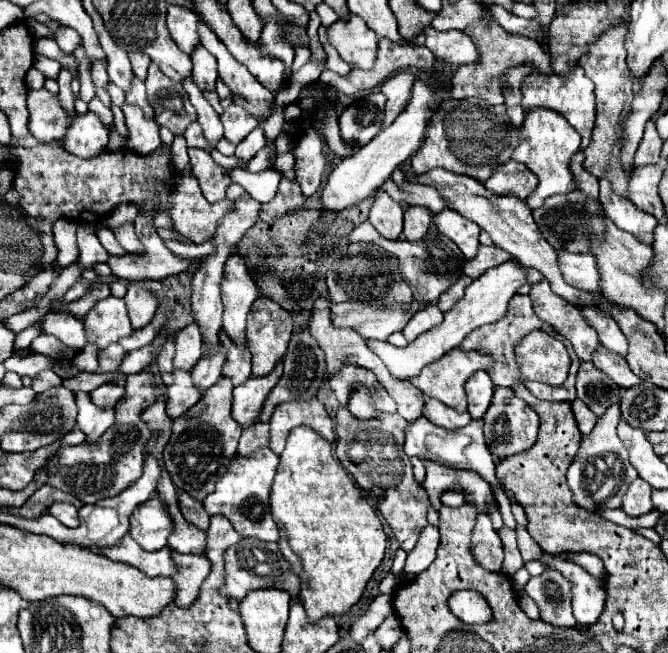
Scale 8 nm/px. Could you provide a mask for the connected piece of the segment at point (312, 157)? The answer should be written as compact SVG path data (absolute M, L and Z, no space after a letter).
M308 128L304 134L298 136L298 144L292 150L296 158L296 180L302 188L304 196L312 196L322 184L322 172L326 168L326 154L324 154L324 140L314 128Z

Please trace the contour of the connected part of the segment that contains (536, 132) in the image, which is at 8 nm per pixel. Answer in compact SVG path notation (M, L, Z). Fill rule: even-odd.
M532 108L526 112L526 120L520 128L520 142L512 154L512 160L526 164L538 176L536 190L530 192L526 198L526 204L532 210L542 206L542 202L552 194L566 194L574 190L574 180L568 170L568 164L578 150L580 150L580 136L562 114L550 108Z

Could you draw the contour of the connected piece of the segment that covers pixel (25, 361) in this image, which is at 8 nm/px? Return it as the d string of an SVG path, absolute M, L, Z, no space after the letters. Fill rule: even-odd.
M34 354L34 356L26 356L26 358L12 356L4 362L4 366L8 370L18 372L20 376L36 376L38 372L42 372L46 368L52 368L52 358L42 356L42 354Z

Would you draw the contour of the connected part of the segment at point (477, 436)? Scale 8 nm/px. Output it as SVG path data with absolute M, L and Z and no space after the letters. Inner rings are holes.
M424 416L416 422L410 424L410 430L406 430L406 454L410 458L428 458L432 462L444 464L444 466L452 466L452 468L466 468L466 470L474 470L478 472L486 482L490 482L492 488L500 488L504 490L504 486L500 484L500 480L496 478L496 464L494 464L494 456L490 456L490 450L486 446L486 440L482 436L482 422L480 420L472 420L468 426L458 428L458 430L446 430L440 426L434 426L432 422L428 422Z

